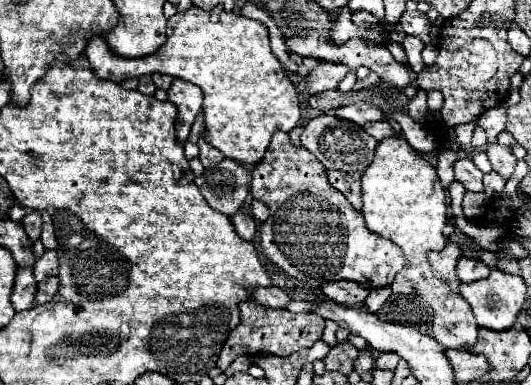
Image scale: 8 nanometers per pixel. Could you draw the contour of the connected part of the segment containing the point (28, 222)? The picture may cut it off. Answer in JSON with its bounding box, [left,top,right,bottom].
[23,212,41,242]

